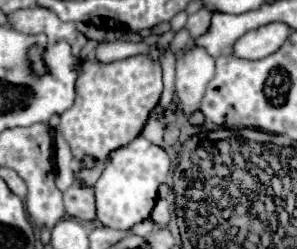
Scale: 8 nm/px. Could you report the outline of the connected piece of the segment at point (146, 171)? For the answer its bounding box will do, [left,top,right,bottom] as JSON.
[92,135,170,229]

